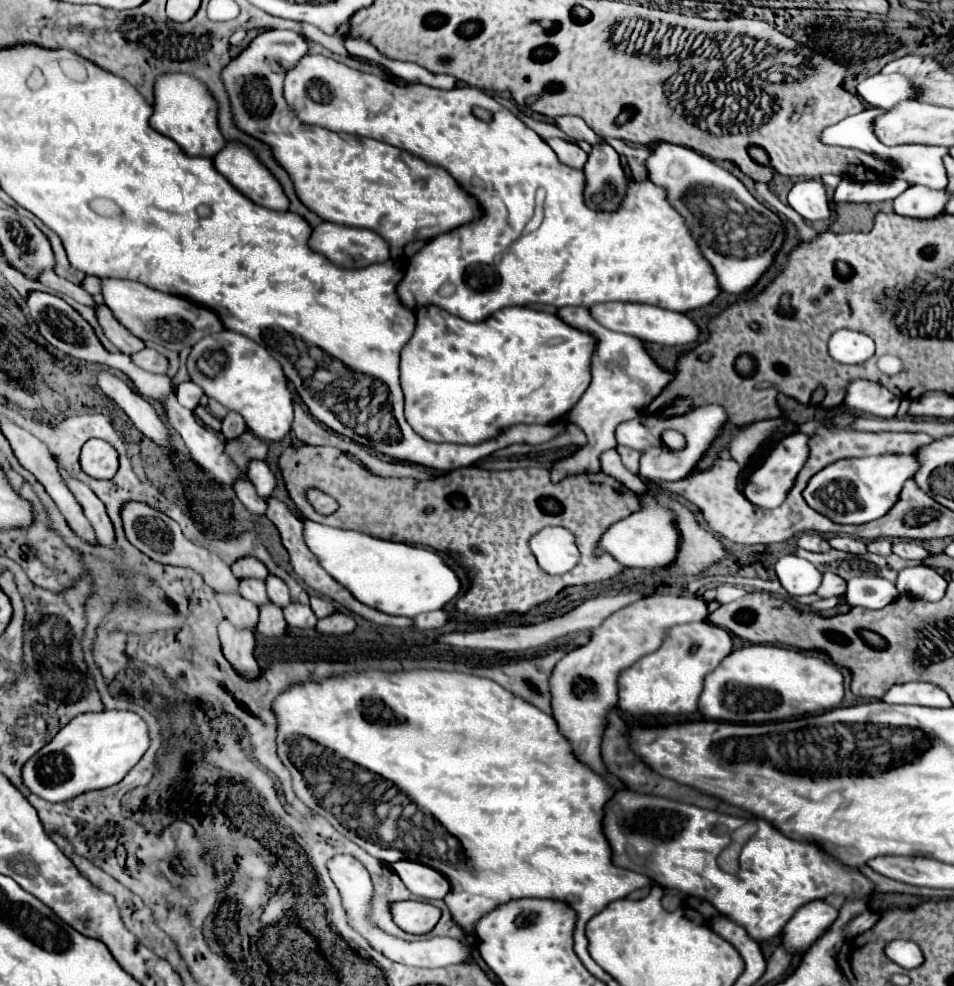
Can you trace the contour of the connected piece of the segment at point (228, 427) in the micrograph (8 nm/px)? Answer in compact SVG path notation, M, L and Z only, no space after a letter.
M229 411L229 415L223 419L221 431L223 431L225 439L235 439L235 437L239 437L245 429L247 429L247 427L245 427L245 421L243 421L241 415L237 415L235 411Z

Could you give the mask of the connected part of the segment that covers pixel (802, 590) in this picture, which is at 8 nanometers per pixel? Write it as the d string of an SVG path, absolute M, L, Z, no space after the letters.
M785 555L775 563L775 573L783 589L791 597L815 593L821 585L821 573L805 559L795 555Z

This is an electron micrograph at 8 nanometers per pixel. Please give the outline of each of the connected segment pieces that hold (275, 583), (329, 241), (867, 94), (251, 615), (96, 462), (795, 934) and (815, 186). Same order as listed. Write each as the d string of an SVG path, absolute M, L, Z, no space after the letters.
M269 575L269 579L267 579L265 585L267 585L267 595L269 595L269 599L271 599L273 603L277 603L279 607L285 607L285 603L287 603L287 605L291 603L289 589L287 589L287 585L285 585L279 577Z
M323 221L317 227L313 227L311 237L309 237L309 247L313 251L319 251L325 255L333 265L343 267L343 269L361 269L373 263L383 263L389 259L389 245L369 229L355 229L355 227L345 227L337 223Z
M871 75L857 83L855 95L865 101L869 107L887 109L899 101L913 99L913 89L903 75Z
M215 593L217 601L225 613L225 617L237 625L237 627L247 627L255 629L259 621L259 609L255 603L249 603L249 599L241 597L239 593Z
M89 439L81 451L81 467L95 479L111 479L119 467L119 455L103 439Z
M813 901L801 907L793 915L793 919L783 929L783 945L803 955L811 943L837 919L837 909L831 907L827 901Z
M819 179L795 183L789 191L789 205L807 221L827 219L831 211L827 189Z

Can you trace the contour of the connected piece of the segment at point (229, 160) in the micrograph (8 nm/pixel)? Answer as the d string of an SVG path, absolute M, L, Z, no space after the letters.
M227 143L215 157L213 157L215 169L229 179L229 183L233 183L233 187L237 187L237 191L241 191L245 197L249 197L253 203L261 205L261 207L269 207L275 211L287 211L289 201L281 189L281 185L277 183L277 179L257 161L257 157L253 155L253 151L241 143Z

